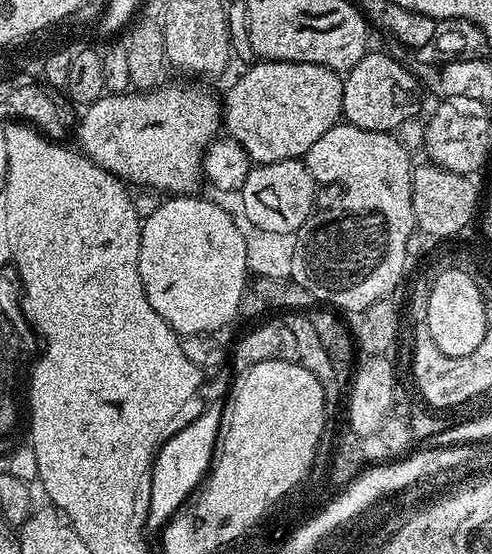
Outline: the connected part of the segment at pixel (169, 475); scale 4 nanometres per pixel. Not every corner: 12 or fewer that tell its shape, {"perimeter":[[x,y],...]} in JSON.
{"perimeter":[[221,405],[159,445],[149,533],[203,484],[218,451]]}

